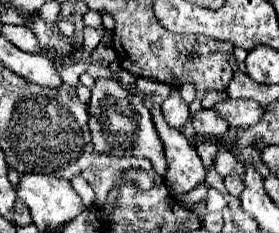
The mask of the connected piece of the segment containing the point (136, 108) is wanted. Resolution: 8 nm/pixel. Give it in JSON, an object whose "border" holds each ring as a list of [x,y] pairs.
{"border":[[[95,79],[91,89],[91,99],[87,103],[89,109],[89,131],[93,137],[95,153],[109,153],[113,157],[147,157],[153,163],[153,169],[163,177],[167,171],[165,153],[161,139],[151,121],[151,113],[145,107],[143,99],[133,95],[115,79]]]}

